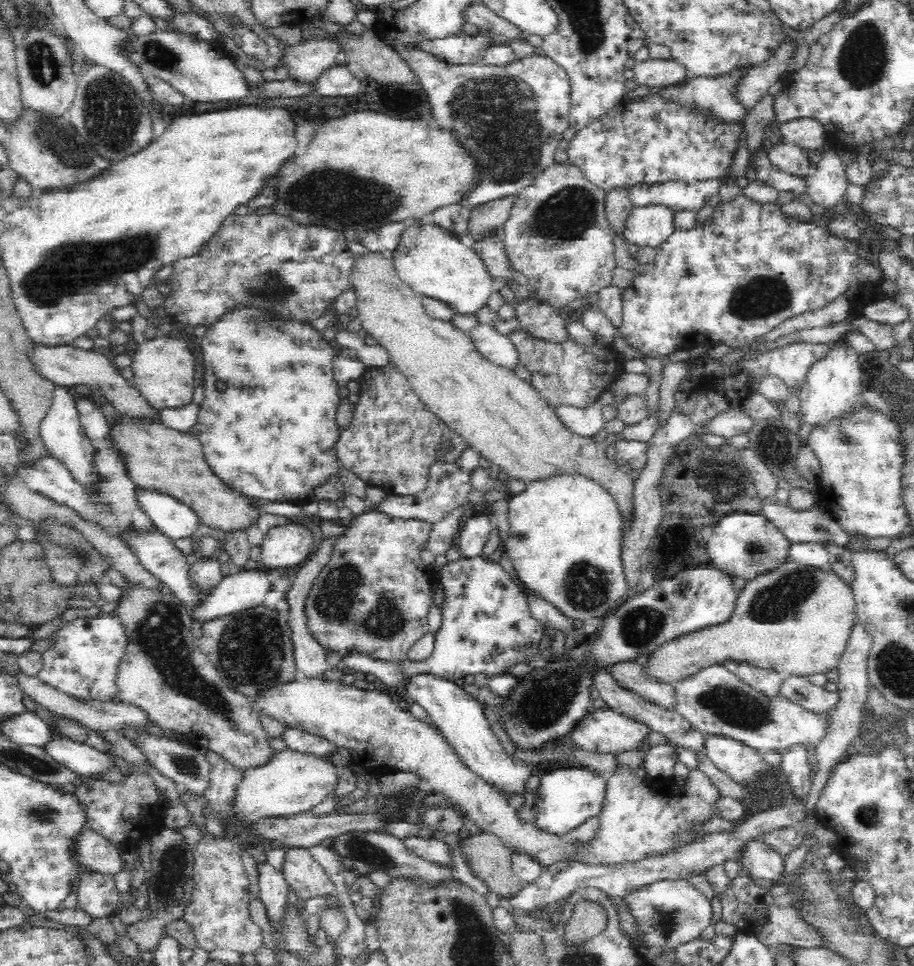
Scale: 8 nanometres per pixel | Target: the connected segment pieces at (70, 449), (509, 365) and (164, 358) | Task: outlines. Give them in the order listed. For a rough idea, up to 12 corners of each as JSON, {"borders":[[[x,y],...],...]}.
{"borders":[[[54,384],[40,426],[51,457],[89,481],[92,453],[78,401]],[[494,326],[470,335],[488,362],[510,372],[522,366],[516,345]],[[150,334],[132,353],[132,383],[158,409],[192,402],[194,359]]]}

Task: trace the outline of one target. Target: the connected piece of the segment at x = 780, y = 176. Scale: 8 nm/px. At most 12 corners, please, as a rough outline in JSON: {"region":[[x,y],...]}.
{"region":[[760,150],[757,179],[778,193],[788,192],[812,206],[809,178],[781,172]]}

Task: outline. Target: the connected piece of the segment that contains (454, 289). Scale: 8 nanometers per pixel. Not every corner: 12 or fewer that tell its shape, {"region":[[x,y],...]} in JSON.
{"region":[[431,218],[404,223],[400,280],[460,315],[487,306],[482,259]]}

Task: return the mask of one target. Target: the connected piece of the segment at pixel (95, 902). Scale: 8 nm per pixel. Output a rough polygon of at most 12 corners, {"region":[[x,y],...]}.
{"region":[[112,876],[82,880],[76,907],[92,919],[112,916],[118,897]]}

